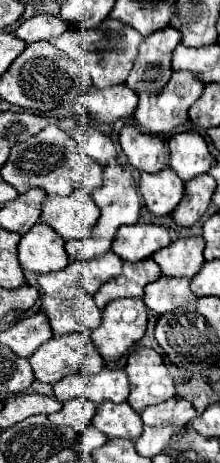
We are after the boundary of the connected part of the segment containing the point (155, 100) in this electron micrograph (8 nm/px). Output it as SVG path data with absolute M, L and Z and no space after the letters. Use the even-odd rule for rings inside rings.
M174 71L172 79L168 81L168 85L164 87L164 91L156 93L156 95L138 95L138 109L134 119L138 121L140 129L144 133L152 133L152 135L160 135L160 133L170 133L176 131L178 127L188 123L188 107L200 97L200 91L204 89L204 83L200 83L194 75L182 73L182 71Z

